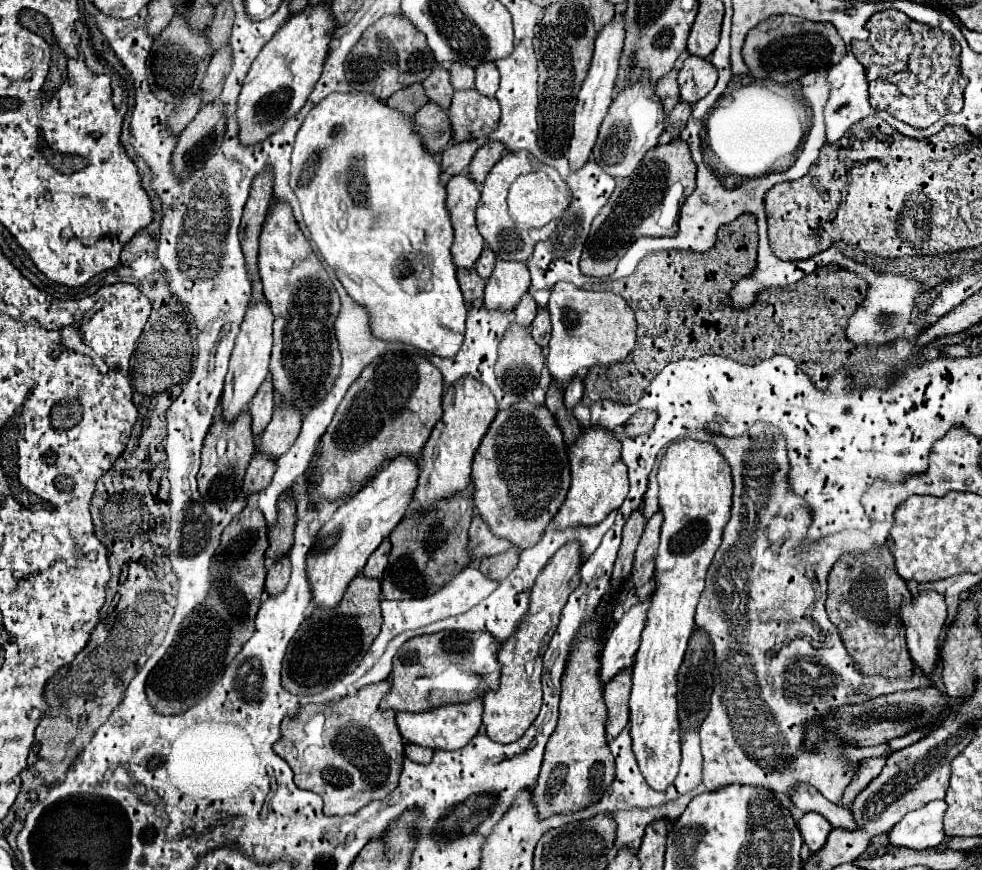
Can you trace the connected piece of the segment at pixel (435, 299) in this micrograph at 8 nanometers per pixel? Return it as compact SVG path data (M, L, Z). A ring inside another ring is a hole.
M368 92L356 94L332 94L326 96L320 104L316 104L306 120L302 122L292 150L292 170L290 170L290 186L298 196L304 222L310 230L310 238L318 246L326 264L334 270L336 278L346 288L348 296L354 298L360 306L364 306L370 314L370 330L378 340L384 342L400 342L410 344L420 352L430 352L440 358L452 358L460 350L464 338L464 322L466 322L466 304L462 300L462 292L456 280L456 268L452 264L450 246L452 246L452 224L446 210L446 188L440 184L440 164L436 156L424 152L418 134L412 130L412 118L388 108L384 102L376 100Z

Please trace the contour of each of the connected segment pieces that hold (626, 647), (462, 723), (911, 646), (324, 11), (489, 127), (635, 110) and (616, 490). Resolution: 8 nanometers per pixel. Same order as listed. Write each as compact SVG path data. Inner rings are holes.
M650 600L632 606L630 612L626 612L608 634L604 650L600 654L598 678L602 686L606 686L620 672L620 668L630 668L634 664L634 654L640 646L640 634L644 628L648 604Z
M476 698L468 704L450 704L450 706L434 708L430 712L422 712L422 714L398 712L396 722L406 742L432 748L432 750L458 750L458 748L464 748L482 728L482 700Z
M924 592L918 598L914 598L910 604L904 604L900 608L900 616L906 624L906 642L908 642L908 650L910 656L914 660L914 664L926 674L930 676L934 672L934 664L938 662L938 652L940 652L940 634L942 630L946 630L946 604L944 598L936 592Z
M328 4L306 6L306 10L302 10L300 14L288 18L286 24L260 50L260 54L252 62L250 72L244 78L238 96L236 120L240 144L252 146L268 140L268 136L276 134L290 116L300 112L322 74L322 64L328 54L332 32L334 22Z
M478 90L454 92L448 116L452 124L452 142L460 144L490 136L500 122L500 104L496 98L482 96Z
M642 76L642 80L638 80L632 88L620 92L612 100L612 106L608 108L608 114L598 132L598 142L594 146L594 162L616 180L630 176L644 158L644 154L656 146L656 140L664 126L666 122L662 104L654 94L654 86L650 84L650 80Z
M586 428L580 432L578 440L568 450L570 456L570 476L572 484L564 504L552 518L556 530L576 528L576 526L596 526L612 510L618 510L628 494L628 472L620 458L620 442L614 440L610 430Z

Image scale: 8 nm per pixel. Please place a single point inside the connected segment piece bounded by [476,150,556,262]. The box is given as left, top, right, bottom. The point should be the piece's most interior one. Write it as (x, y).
(495, 225)

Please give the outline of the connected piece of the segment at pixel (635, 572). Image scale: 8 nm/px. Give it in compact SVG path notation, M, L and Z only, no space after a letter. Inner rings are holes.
M656 512L646 522L642 540L636 548L636 560L634 560L634 568L632 568L632 580L634 580L636 588L646 586L652 578L654 562L656 562L656 550L658 550L658 538L660 538L660 524L662 524L662 516L660 516L660 512Z

